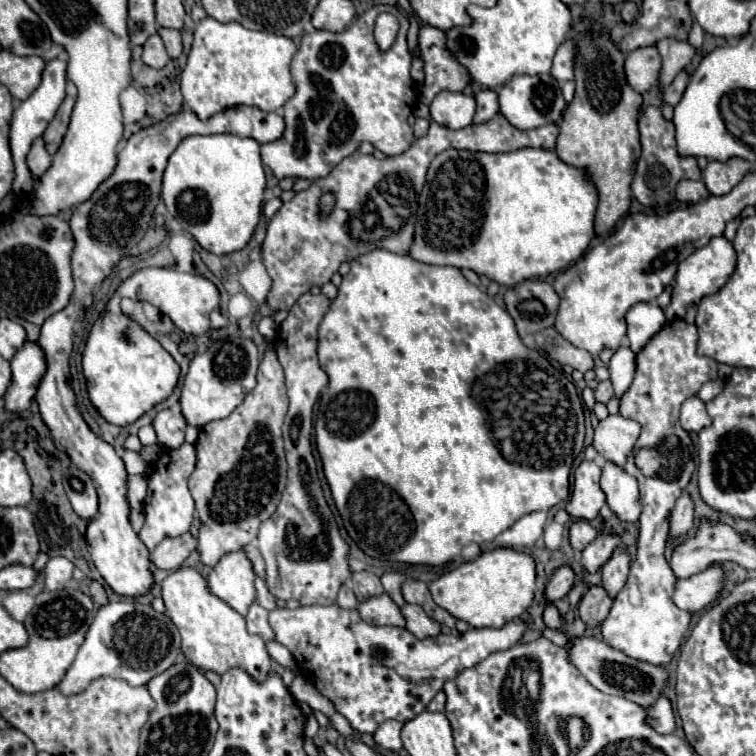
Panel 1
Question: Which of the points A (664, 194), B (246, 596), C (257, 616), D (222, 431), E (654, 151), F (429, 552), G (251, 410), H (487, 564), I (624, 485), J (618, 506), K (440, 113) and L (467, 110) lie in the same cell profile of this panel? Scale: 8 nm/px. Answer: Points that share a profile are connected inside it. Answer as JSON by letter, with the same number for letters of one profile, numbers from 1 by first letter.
{"A":1,"B":2,"C":3,"D":4,"E":1,"F":5,"G":4,"H":6,"I":7,"J":7,"K":8,"L":8}

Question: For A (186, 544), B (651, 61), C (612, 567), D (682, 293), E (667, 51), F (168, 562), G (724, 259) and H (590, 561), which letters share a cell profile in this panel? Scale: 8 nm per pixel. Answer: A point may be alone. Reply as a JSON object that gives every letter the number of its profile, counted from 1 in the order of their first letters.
{"A":1,"B":2,"C":3,"D":4,"E":5,"F":1,"G":4,"H":6}

